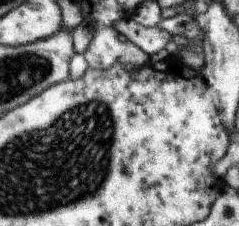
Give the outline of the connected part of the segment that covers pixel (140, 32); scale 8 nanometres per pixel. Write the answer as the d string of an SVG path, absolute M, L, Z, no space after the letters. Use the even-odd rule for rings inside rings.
M131 18L118 20L114 24L114 28L118 34L122 34L126 38L126 41L135 44L148 57L158 50L162 50L172 38L171 34L160 30L160 28L140 26Z

